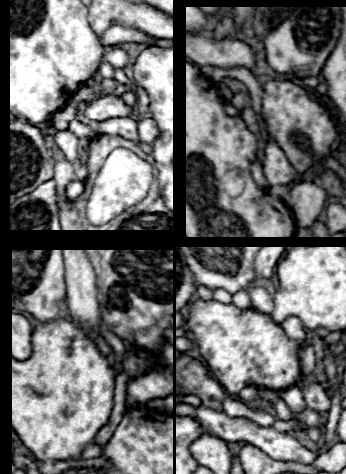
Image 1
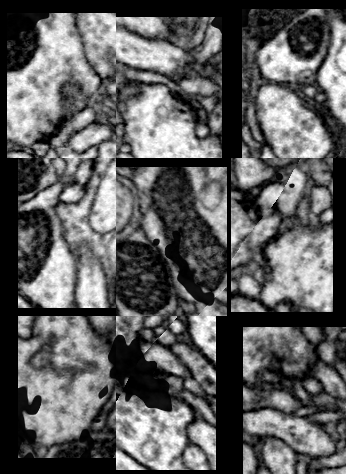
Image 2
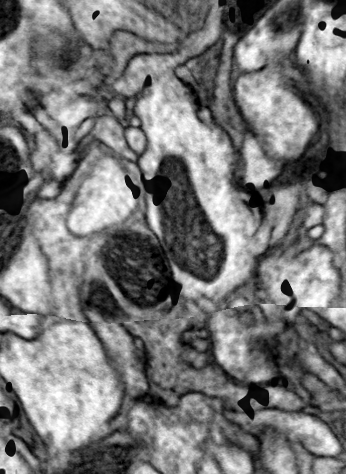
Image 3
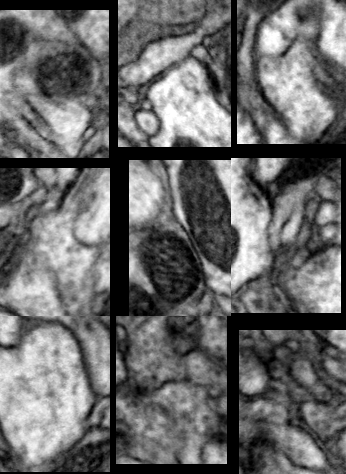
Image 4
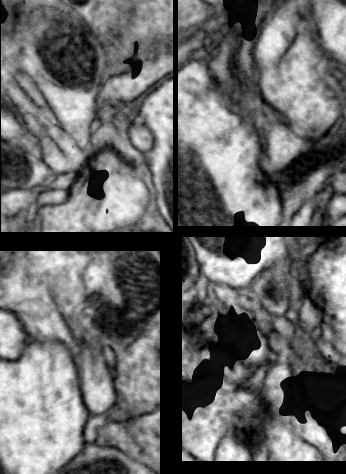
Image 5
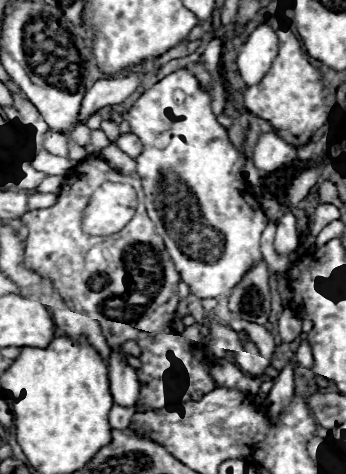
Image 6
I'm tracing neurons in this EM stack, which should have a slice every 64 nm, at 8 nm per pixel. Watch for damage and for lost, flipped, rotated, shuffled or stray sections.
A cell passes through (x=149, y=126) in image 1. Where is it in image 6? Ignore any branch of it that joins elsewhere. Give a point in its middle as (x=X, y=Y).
(x=130, y=144)

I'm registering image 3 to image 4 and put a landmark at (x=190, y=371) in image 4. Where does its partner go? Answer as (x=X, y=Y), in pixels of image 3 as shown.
(x=206, y=383)

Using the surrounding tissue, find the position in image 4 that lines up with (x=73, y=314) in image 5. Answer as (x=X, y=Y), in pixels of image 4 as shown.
(x=79, y=313)

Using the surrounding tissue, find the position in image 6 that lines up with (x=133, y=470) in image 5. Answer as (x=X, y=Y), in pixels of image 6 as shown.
(x=158, y=459)

